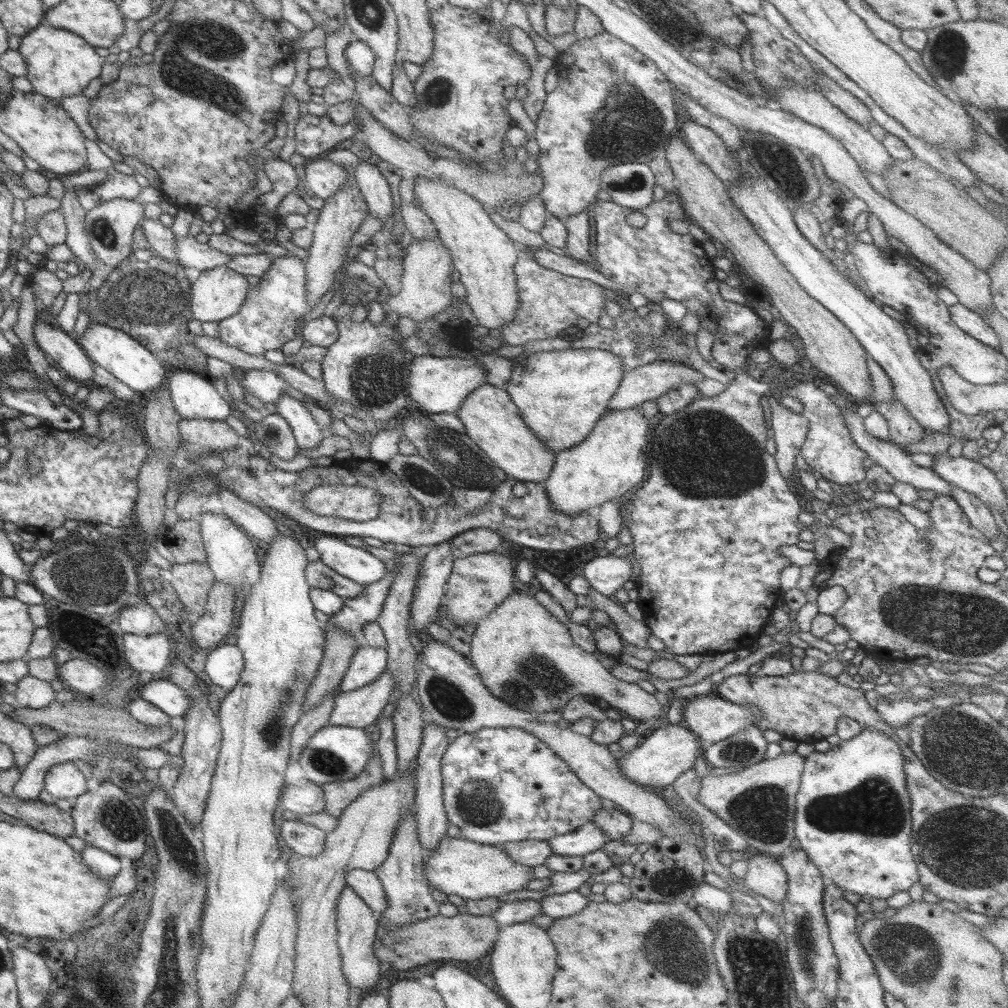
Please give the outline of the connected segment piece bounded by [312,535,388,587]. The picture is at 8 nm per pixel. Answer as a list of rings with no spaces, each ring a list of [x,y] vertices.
[[[320,535],[312,542],[322,564],[362,587],[375,584],[386,575],[388,563],[378,560],[370,551],[348,545],[340,537]]]

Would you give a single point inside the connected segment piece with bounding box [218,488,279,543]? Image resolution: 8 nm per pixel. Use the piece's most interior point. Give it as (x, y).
(254, 521)

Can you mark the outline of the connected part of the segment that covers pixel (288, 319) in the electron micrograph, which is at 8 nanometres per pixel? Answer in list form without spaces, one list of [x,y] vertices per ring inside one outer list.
[[[288,252],[286,256],[274,257],[270,269],[261,276],[258,284],[250,285],[248,295],[236,314],[218,323],[220,336],[217,339],[246,354],[263,356],[268,350],[281,350],[285,342],[295,338],[299,320],[310,311],[306,299],[305,262]]]

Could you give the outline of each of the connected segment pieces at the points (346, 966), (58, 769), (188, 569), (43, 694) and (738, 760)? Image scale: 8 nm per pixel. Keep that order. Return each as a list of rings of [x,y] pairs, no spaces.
[[[344,887],[337,900],[336,926],[338,931],[337,945],[342,957],[342,973],[348,985],[362,992],[359,996],[370,993],[380,978],[380,960],[374,954],[374,941],[377,939],[378,919],[370,907],[352,890]]]
[[[72,761],[52,766],[46,773],[43,788],[46,788],[46,792],[55,800],[74,800],[87,791],[86,779]]]
[[[206,563],[174,564],[168,572],[172,588],[188,613],[204,615],[209,591],[215,583]]]
[[[26,675],[16,683],[13,696],[19,708],[38,710],[49,706],[55,695],[49,682]]]
[[[756,725],[740,730],[720,743],[704,746],[702,754],[710,768],[746,768],[764,758],[768,742]]]

